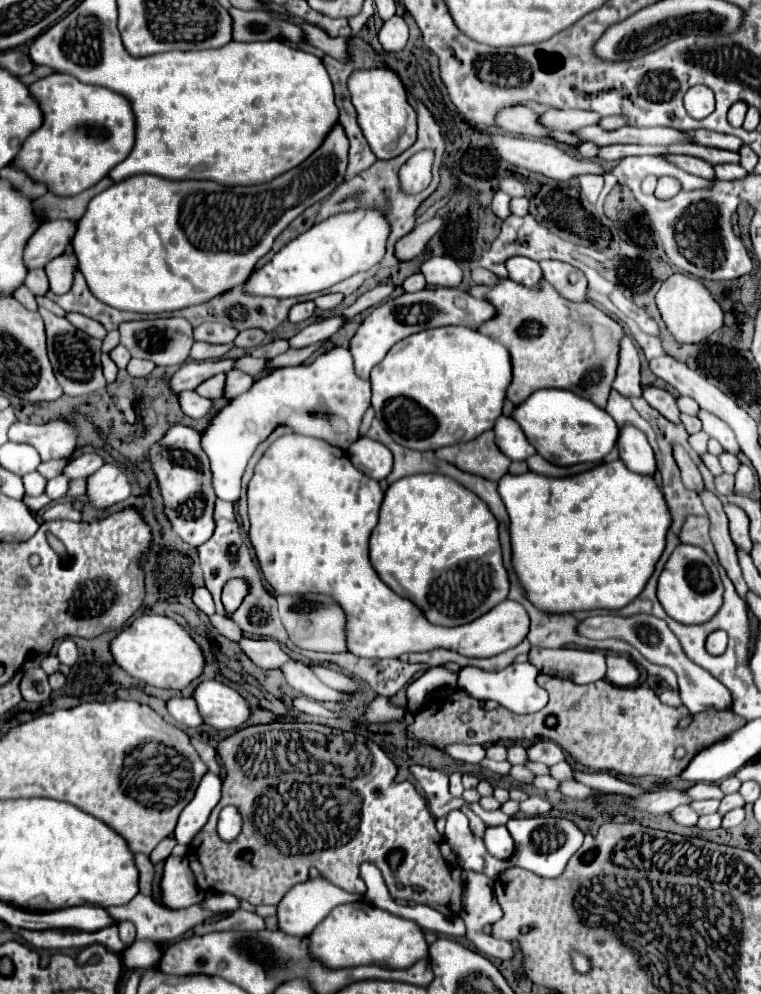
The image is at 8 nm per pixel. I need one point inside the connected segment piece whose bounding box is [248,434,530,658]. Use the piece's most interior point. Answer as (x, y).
(311, 512)

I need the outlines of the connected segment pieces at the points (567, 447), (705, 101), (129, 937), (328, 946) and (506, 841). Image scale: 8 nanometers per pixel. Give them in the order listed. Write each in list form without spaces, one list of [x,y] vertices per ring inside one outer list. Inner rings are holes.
[[[536,390],[528,400],[518,404],[510,414],[520,424],[526,438],[534,444],[540,456],[558,466],[572,466],[578,462],[598,462],[612,448],[618,438],[618,428],[606,410],[570,390]]]
[[[692,86],[684,94],[684,108],[692,118],[706,118],[714,110],[714,94],[708,86]]]
[[[124,920],[124,922],[118,924],[118,930],[120,930],[120,938],[124,940],[124,944],[130,946],[132,940],[134,940],[134,924],[128,922],[128,920]]]
[[[364,900],[334,908],[314,928],[314,932],[310,934],[310,944],[312,944],[312,954],[320,962],[328,964],[328,968],[374,964],[374,966],[404,970],[414,966],[418,960],[428,958],[428,944],[416,922],[398,918]]]
[[[488,826],[484,832],[484,844],[496,858],[508,858],[514,852],[514,840],[506,826]]]

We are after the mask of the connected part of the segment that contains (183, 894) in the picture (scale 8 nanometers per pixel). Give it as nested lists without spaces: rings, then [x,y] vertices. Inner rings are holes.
[[[168,856],[160,880],[160,902],[172,910],[198,904],[202,892],[196,888],[194,874],[186,856]]]

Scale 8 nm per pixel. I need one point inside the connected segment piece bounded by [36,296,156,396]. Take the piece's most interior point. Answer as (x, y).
(75, 356)

